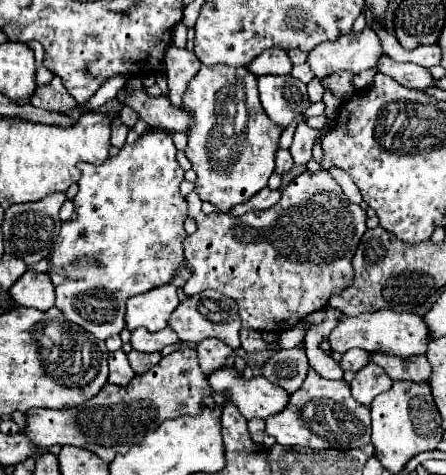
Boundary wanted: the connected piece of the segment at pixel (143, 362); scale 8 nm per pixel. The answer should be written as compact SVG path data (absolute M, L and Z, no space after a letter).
M134 349L128 353L130 367L134 369L136 375L142 375L142 373L150 371L160 359L162 359L160 353L138 353L138 351L134 351Z

